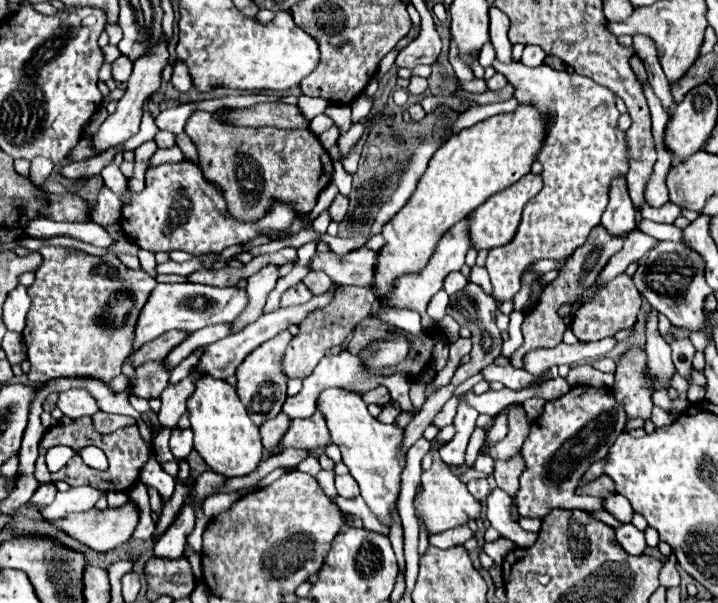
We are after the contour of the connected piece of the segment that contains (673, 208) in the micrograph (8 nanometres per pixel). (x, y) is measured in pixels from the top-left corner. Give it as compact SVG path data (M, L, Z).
M668 201L661 208L643 208L643 218L653 220L653 222L663 222L663 224L673 224L673 220L681 215L681 209L674 203Z

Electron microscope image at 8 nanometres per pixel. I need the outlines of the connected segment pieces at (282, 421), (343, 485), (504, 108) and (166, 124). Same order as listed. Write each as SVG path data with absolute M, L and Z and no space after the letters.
M283 412L277 414L273 420L267 420L265 424L261 424L261 438L263 438L263 444L267 450L279 442L279 438L285 434L287 426L289 426L289 416L285 416Z
M345 474L345 476L335 476L335 488L337 488L339 496L343 496L343 498L357 498L357 496L359 496L357 482L355 482L353 476L349 476L349 474Z
M515 98L507 100L507 102L501 102L501 104L489 104L489 106L473 106L469 108L465 114L461 114L457 118L457 124L453 126L453 132L459 132L463 128L469 128L481 120L487 120L491 116L497 116L497 114L503 114L503 112L513 112L515 108L519 106L519 102Z
M201 102L179 104L179 106L175 106L175 108L163 110L163 112L155 118L155 122L157 122L159 130L169 130L169 132L173 132L173 134L177 136L177 134L183 132L183 126L185 126L189 114L191 114L193 110L199 110L199 108L203 108Z

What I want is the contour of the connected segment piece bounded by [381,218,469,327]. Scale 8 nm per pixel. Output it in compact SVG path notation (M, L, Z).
M463 218L461 222L457 222L439 242L439 246L435 248L435 254L431 256L429 264L425 266L423 272L417 274L405 274L401 276L397 282L395 282L395 288L393 292L389 294L389 300L387 304L381 304L381 306L397 306L397 308L409 308L409 310L416 310L422 316L422 326L436 326L437 323L433 321L427 314L427 304L429 300L433 298L433 294L437 294L441 288L443 288L443 280L449 272L455 272L455 270L461 270L461 266L465 264L465 256L467 256L467 250L469 250L469 218Z

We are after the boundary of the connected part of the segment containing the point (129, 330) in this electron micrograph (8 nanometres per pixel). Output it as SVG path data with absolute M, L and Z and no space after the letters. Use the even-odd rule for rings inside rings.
M55 246L43 248L43 264L35 276L35 282L29 286L31 308L23 330L23 340L29 354L27 358L31 362L31 370L27 374L29 380L43 384L57 376L93 376L105 382L119 376L123 360L133 350L133 326L137 326L137 316L141 314L149 292L153 292L157 284L155 278L143 270L125 268L113 254L91 256Z

